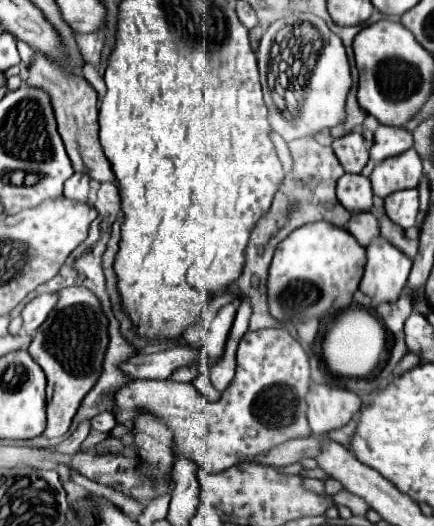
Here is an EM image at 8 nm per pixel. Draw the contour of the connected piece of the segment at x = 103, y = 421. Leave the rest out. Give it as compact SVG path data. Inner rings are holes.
M102 411L96 417L92 417L92 429L110 433L114 429L114 425L116 425L116 419L114 419L114 415L110 411Z

